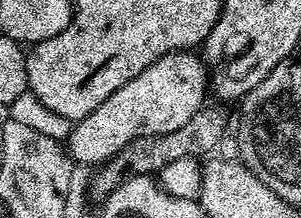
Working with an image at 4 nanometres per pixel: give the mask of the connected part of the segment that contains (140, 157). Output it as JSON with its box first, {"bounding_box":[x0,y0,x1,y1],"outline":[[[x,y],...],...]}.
{"bounding_box":[90,105,226,201],"outline":[[[207,105],[204,106],[202,111],[193,113],[193,117],[189,117],[189,122],[186,125],[181,125],[181,129],[173,129],[173,133],[146,135],[129,141],[129,145],[125,145],[125,149],[121,149],[112,159],[107,160],[92,174],[90,198],[102,201],[106,199],[109,193],[113,193],[113,189],[117,189],[117,185],[133,178],[134,175],[154,176],[161,169],[165,169],[165,165],[170,165],[180,157],[199,159],[200,157],[210,156],[214,152],[211,150],[222,141],[223,130],[226,127],[226,117],[217,108]]]}

